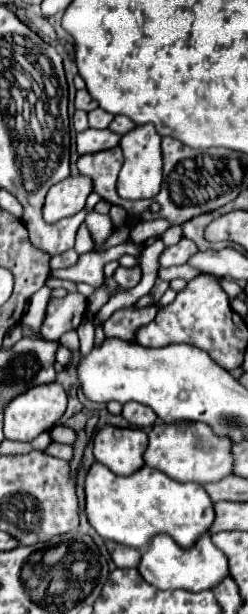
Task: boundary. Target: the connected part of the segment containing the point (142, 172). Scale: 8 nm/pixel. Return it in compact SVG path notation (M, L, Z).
M137 125L131 133L125 133L119 141L119 147L125 155L125 165L119 173L117 191L125 199L149 199L155 197L161 189L163 179L163 155L161 155L161 135L153 125Z

